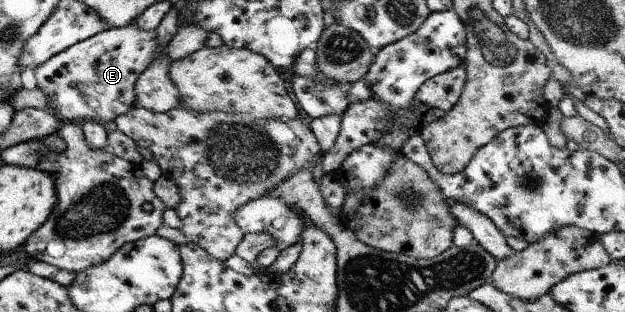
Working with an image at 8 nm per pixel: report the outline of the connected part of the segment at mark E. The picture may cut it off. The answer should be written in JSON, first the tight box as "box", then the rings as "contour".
{"box":[33,24,157,127],"contour":[[[135,24],[120,28],[108,28],[74,43],[71,47],[53,55],[33,71],[35,87],[47,95],[47,103],[53,115],[61,122],[97,121],[110,127],[116,117],[135,106],[135,81],[153,59],[157,51],[157,35],[143,31]]]}

